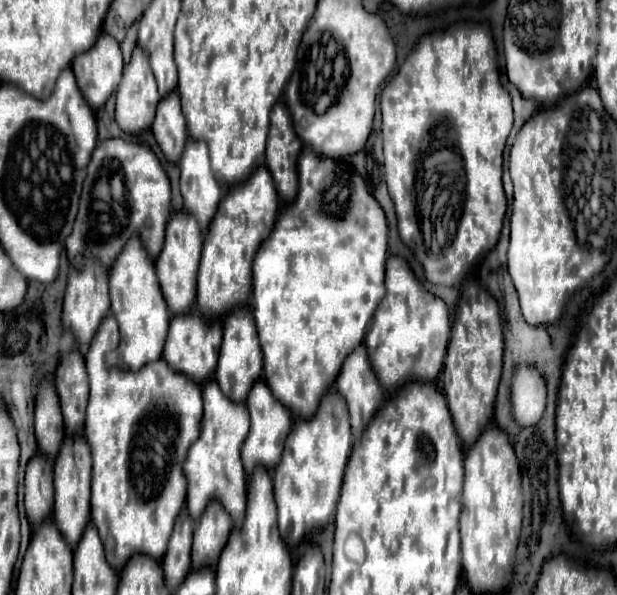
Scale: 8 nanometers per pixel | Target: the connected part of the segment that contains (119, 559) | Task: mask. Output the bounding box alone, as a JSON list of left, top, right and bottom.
[84,317,202,571]

